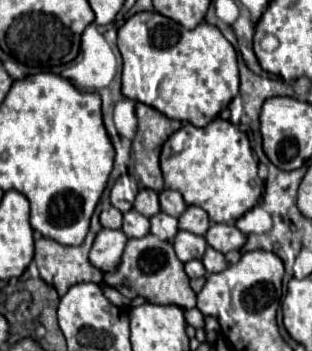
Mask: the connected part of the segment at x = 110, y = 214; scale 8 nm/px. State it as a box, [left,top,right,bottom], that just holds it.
[99,206,121,230]

